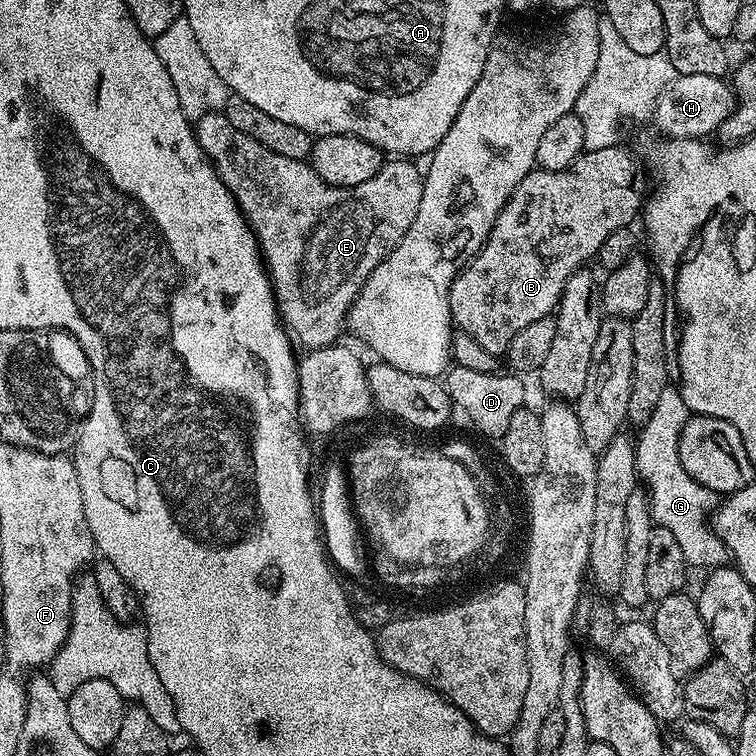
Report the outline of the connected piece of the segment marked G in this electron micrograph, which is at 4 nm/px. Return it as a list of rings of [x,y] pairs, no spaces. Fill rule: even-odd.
[[[669,386],[662,390],[658,406],[654,406],[654,414],[650,414],[650,422],[646,422],[639,429],[640,436],[635,437],[636,464],[644,464],[644,456],[648,456],[648,468],[644,468],[644,472],[652,472],[652,476],[648,476],[646,480],[656,480],[656,510],[652,513],[653,521],[674,535],[690,568],[704,567],[704,570],[711,570],[721,567],[726,560],[721,549],[710,550],[706,543],[709,536],[708,519],[719,507],[720,496],[708,487],[694,482],[694,478],[690,478],[681,464],[676,440],[682,434],[682,426],[688,421],[689,415],[684,393],[679,387]]]

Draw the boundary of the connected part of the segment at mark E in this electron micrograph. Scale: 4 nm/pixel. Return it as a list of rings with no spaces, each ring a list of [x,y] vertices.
[[[211,112],[195,121],[194,131],[208,161],[224,179],[224,185],[236,199],[260,244],[260,254],[276,295],[276,307],[280,309],[289,340],[297,349],[331,348],[341,339],[340,331],[345,331],[348,312],[368,275],[402,242],[406,230],[414,226],[424,189],[421,169],[416,169],[411,159],[392,158],[374,178],[366,178],[366,182],[358,186],[329,188],[325,180],[318,178],[311,163],[282,158],[282,154],[266,150],[266,146],[242,134],[242,130],[234,130],[223,112]]]

